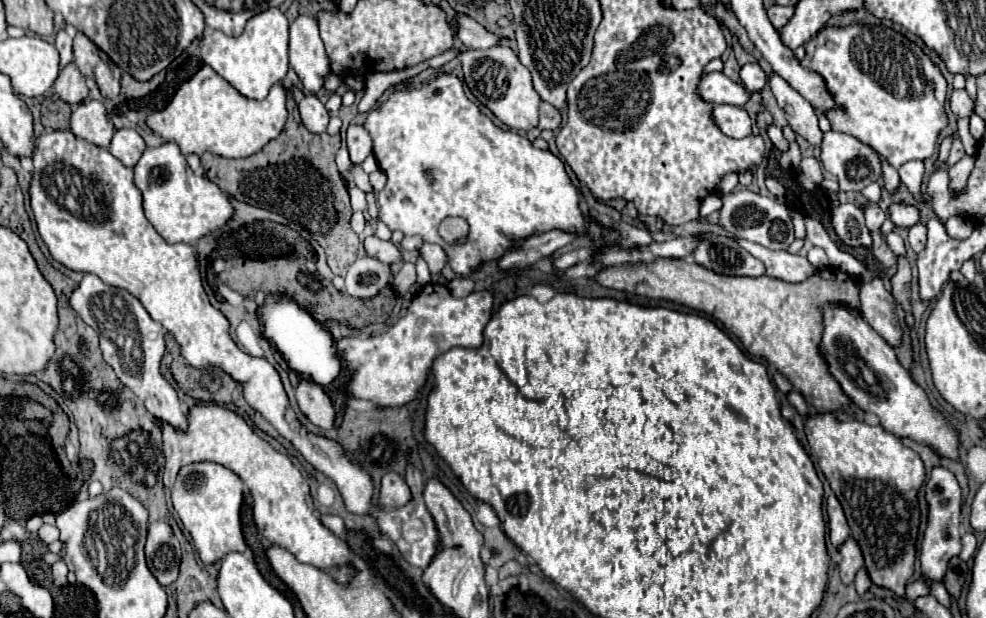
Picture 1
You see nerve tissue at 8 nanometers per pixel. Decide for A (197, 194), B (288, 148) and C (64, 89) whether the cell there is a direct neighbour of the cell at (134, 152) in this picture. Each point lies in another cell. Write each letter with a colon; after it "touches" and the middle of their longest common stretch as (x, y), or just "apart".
A: touches (140, 157)
B: apart
C: apart

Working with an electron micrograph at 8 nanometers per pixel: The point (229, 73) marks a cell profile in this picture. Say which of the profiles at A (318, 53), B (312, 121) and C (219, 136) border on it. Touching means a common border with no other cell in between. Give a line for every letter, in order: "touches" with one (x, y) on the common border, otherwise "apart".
A: touches (288, 45)
B: apart
C: touches (235, 87)

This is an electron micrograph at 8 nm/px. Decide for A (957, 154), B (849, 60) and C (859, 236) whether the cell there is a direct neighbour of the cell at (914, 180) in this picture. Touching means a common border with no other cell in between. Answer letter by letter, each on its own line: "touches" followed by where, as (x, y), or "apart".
A: apart
B: touches (909, 160)
C: apart

